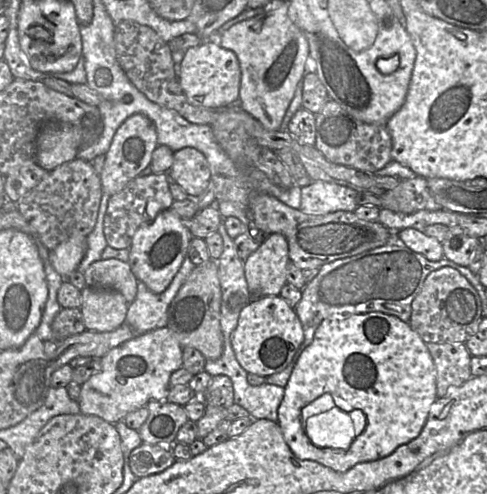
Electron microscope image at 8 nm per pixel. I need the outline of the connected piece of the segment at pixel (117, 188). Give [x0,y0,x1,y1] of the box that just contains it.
[100,114,157,196]

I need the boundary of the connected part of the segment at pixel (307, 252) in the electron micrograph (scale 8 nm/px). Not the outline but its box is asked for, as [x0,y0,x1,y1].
[249,192,391,270]

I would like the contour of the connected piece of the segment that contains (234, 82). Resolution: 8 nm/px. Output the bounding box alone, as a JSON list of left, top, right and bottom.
[178,41,241,110]

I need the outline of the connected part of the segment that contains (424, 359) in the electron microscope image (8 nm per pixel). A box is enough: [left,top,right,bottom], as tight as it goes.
[278,312,436,473]

